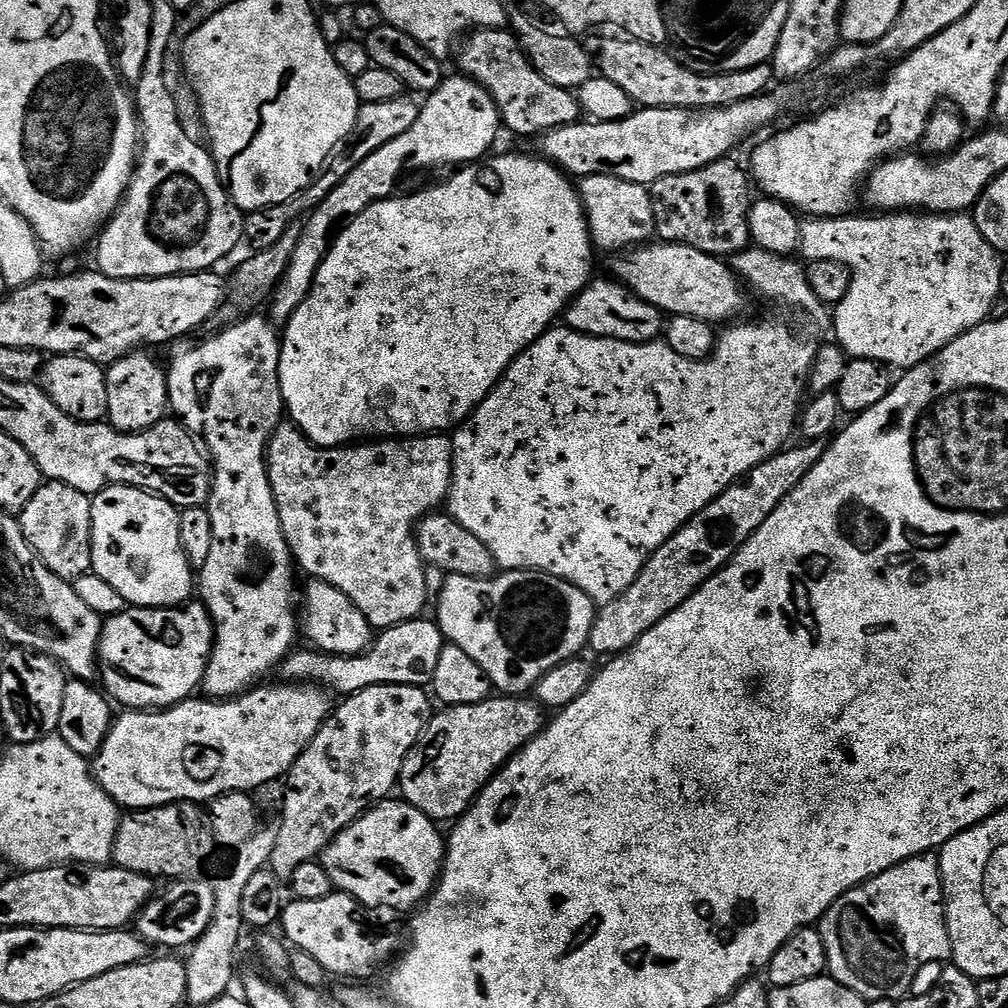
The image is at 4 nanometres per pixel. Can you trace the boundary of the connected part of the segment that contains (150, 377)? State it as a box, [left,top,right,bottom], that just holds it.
[104,350,169,432]

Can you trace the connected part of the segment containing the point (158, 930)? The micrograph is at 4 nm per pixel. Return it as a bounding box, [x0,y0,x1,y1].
[138,878,216,950]

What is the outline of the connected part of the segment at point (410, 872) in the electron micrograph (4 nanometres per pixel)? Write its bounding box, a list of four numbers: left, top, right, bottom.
[322,798,446,912]

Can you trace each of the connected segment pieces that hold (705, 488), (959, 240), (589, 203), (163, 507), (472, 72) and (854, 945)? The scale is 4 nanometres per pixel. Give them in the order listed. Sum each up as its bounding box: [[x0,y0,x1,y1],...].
[[446,320,818,606],[799,214,1006,370],[579,175,656,254],[91,484,194,608],[458,28,581,138],[818,852,952,1002]]

